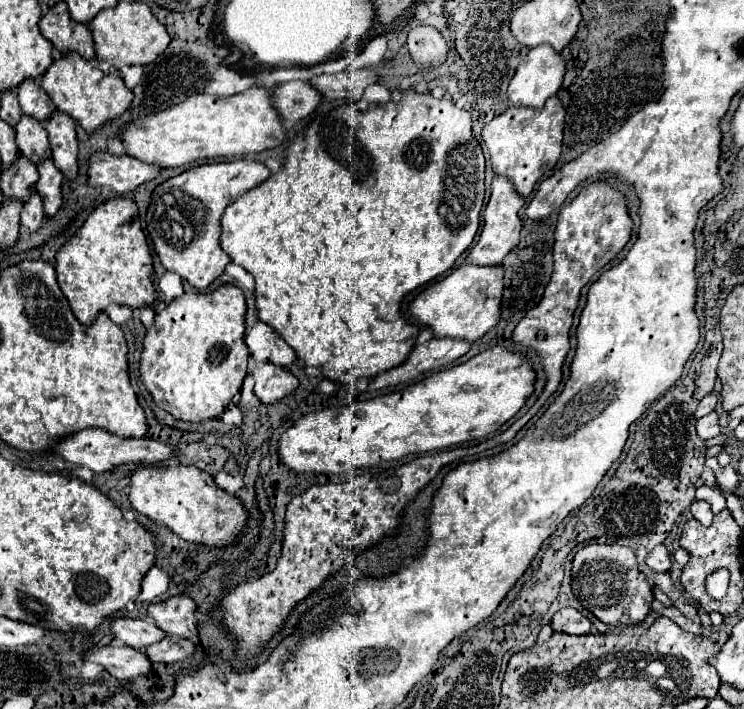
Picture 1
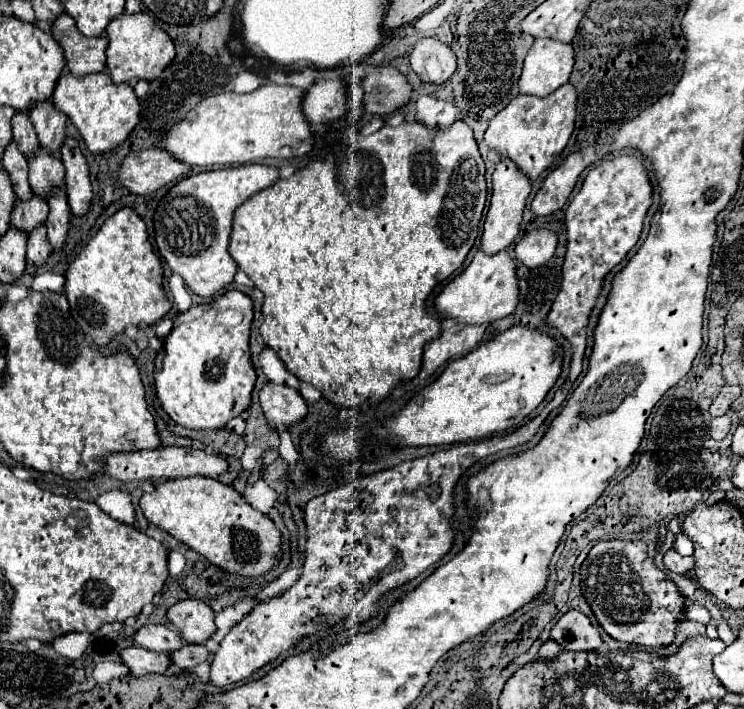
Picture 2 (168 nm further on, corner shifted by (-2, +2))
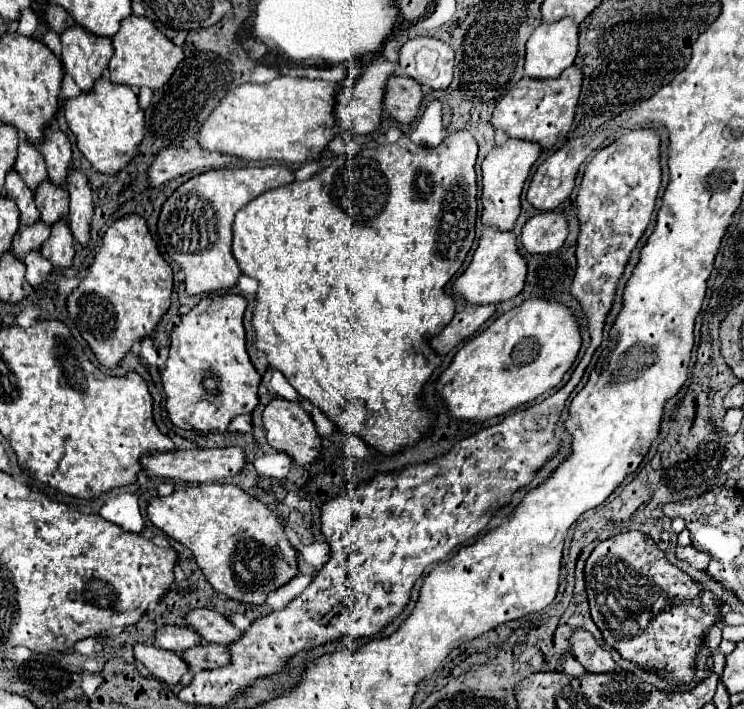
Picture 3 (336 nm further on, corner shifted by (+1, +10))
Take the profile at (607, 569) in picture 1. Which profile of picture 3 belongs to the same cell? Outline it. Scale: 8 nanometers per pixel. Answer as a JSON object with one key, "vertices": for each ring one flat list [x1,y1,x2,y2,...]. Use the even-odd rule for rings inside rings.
{"vertices":[[634,530,602,540,594,548,584,566,584,580,592,620,602,630,604,640,610,648,618,650,622,658,638,662,642,668,668,672,680,684,692,682,694,650,706,636,706,628,718,624,720,620,720,602,712,592,702,588,698,580,692,580,680,568,670,564,650,536]]}

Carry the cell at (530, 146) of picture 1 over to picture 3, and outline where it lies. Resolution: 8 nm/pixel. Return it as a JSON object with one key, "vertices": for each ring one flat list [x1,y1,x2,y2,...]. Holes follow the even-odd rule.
{"vertices":[[570,66,560,74,560,78,552,80,536,80,524,76,494,108,492,112,492,128,506,132,510,138,536,142,542,150,550,150,556,146,556,140,568,136,568,130,574,120,578,96,582,86,582,72,576,66]]}

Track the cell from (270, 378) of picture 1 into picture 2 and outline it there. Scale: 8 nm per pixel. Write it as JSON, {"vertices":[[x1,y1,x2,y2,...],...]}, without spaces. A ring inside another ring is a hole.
{"vertices":[[271,382,265,384,259,394,259,400,265,412,267,426,271,430,277,430,279,426,287,430,293,424,305,420,307,416,307,402,297,390,289,388,287,384,281,384,281,386]]}

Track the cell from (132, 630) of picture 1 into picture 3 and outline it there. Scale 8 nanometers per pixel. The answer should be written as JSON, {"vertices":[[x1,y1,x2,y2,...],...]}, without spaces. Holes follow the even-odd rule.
{"vertices":[[160,626,154,634,154,646,172,650,176,654,182,654,192,646,198,646,200,642,202,638,188,626]]}

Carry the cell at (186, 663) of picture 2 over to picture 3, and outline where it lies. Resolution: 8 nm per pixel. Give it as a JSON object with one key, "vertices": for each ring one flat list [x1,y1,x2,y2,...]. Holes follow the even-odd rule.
{"vertices":[[202,642,200,646,188,648,188,652,182,654,182,660,188,666,194,666,196,670,212,670,212,668,226,666,230,660,230,654,228,654,226,646]]}

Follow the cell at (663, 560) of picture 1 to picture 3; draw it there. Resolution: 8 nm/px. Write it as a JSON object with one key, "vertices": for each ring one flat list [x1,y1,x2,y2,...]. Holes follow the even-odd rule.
{"vertices":[[678,546,676,548,676,558,686,562,686,564,690,564,690,566,694,566,694,568,698,568,698,570,706,570,706,566,710,562,710,554,708,552,700,552,694,546,686,546,686,548]]}

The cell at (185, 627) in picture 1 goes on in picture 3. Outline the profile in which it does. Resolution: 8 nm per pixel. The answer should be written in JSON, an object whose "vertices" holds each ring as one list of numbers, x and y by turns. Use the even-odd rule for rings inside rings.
{"vertices":[[206,608,190,610,186,614,186,624,194,632,198,632,204,642,228,646,230,642,234,642,242,636,242,632,236,630,232,624,228,624,228,620,222,614,218,614,214,610,206,610]]}

